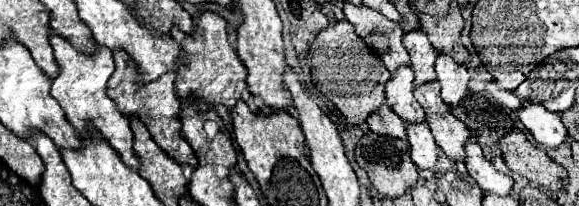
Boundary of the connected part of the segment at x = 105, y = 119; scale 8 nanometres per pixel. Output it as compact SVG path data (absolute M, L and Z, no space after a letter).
M52 35L50 43L54 47L54 57L60 67L58 77L52 81L50 93L60 103L70 125L78 131L82 139L90 135L90 129L96 129L102 135L102 139L106 139L110 147L120 155L120 159L128 165L128 169L140 171L140 159L132 149L130 121L116 109L116 103L106 95L106 81L114 71L112 53L108 53L102 45L96 45L98 51L94 53L94 57L86 57L84 53L72 49L72 45L68 45L68 41L64 41L64 37L60 35Z

